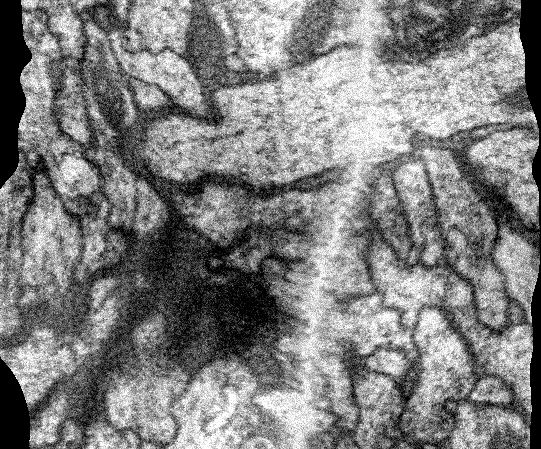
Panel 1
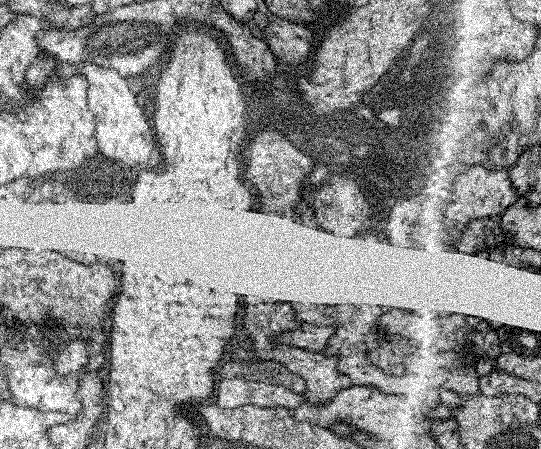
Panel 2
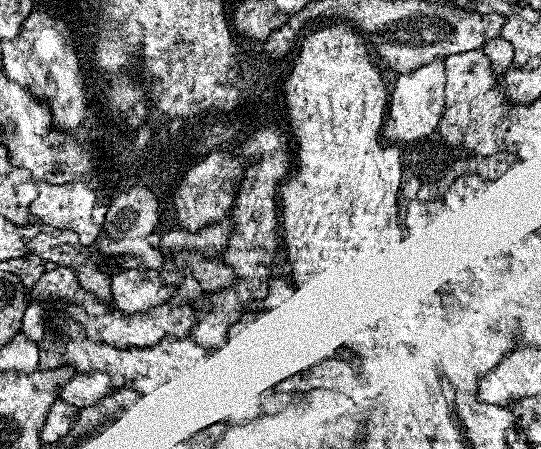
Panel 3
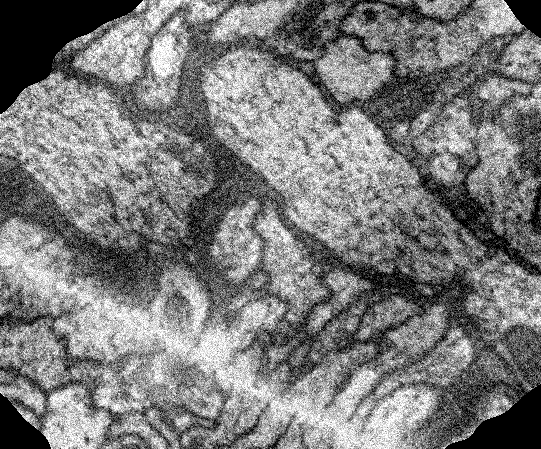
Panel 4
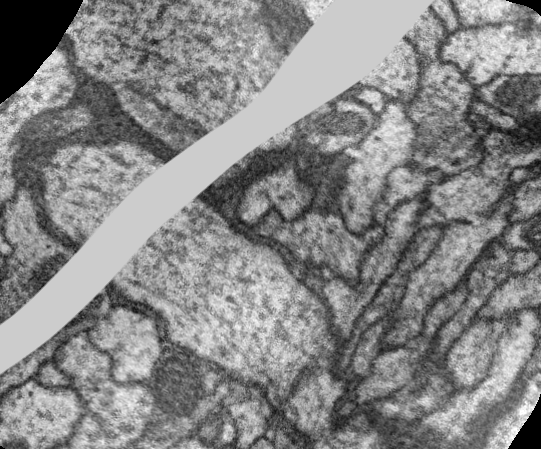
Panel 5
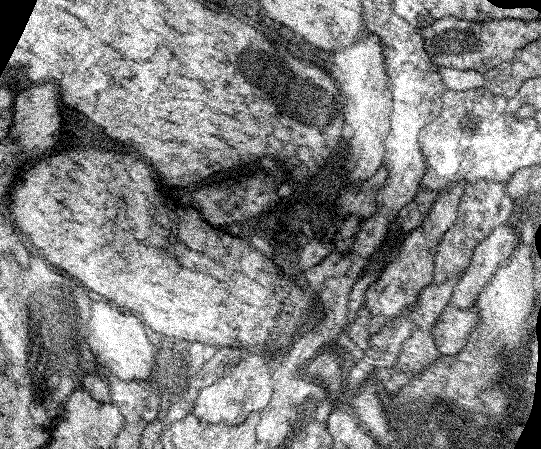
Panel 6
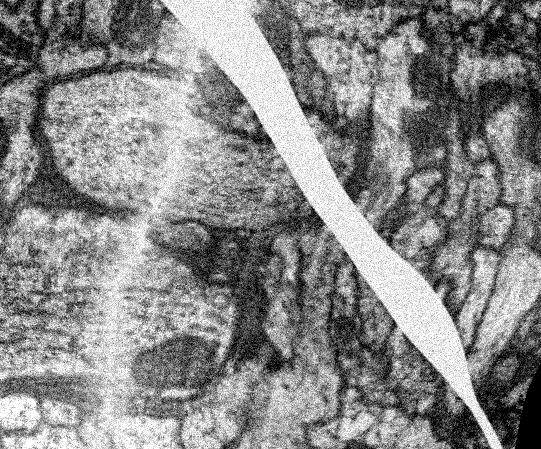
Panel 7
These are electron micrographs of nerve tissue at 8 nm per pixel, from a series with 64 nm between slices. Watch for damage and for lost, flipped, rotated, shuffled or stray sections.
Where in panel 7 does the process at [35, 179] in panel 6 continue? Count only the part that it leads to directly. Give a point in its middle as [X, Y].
[110, 135]

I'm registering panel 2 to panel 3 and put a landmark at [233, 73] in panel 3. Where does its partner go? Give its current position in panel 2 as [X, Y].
[307, 91]

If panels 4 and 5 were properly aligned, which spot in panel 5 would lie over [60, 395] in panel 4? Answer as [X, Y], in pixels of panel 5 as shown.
[449, 44]

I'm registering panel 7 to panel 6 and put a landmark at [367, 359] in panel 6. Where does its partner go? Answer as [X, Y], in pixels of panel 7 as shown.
[450, 164]

